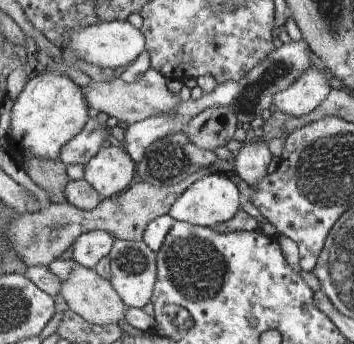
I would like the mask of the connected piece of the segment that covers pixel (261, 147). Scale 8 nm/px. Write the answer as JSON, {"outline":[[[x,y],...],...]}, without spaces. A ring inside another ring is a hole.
{"outline":[[[253,140],[245,141],[240,148],[239,154],[236,155],[236,166],[234,168],[244,183],[244,187],[256,187],[268,175],[267,168],[269,164],[274,164],[271,160],[271,152],[265,146],[265,142]]]}

